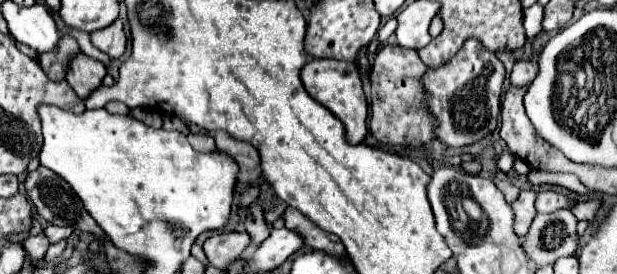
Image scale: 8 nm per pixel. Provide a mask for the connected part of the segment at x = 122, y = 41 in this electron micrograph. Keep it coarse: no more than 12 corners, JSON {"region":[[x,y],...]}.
{"region":[[121,20],[91,32],[91,44],[119,58],[127,44]]}

